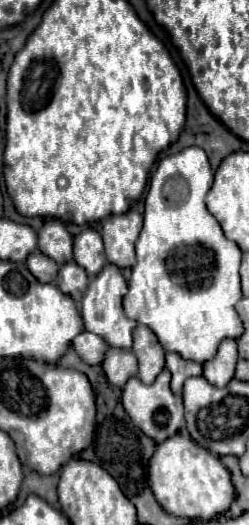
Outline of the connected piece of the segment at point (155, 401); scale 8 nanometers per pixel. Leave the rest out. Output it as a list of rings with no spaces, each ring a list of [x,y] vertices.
[[[163,370],[157,376],[157,380],[149,386],[145,386],[137,376],[133,376],[127,380],[127,384],[123,388],[123,396],[121,396],[121,404],[127,410],[127,416],[131,418],[131,422],[135,422],[135,426],[139,430],[143,430],[143,434],[153,438],[157,444],[167,440],[171,434],[177,434],[179,430],[185,428],[183,400],[181,400],[181,396],[171,392],[169,382],[171,382],[171,374],[167,370]]]

